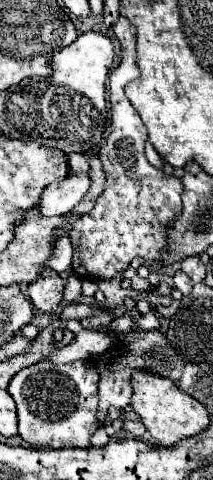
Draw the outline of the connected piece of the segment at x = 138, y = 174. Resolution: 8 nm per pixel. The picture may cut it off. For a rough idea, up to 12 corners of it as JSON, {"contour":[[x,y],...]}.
{"contour":[[120,16],[108,80],[106,188],[70,232],[72,272],[114,278],[162,260],[182,180],[148,162],[124,94],[140,74]]}

